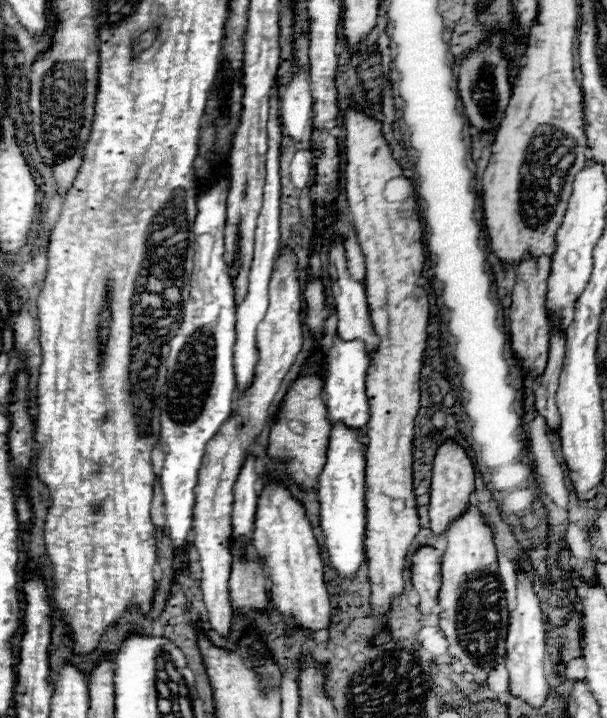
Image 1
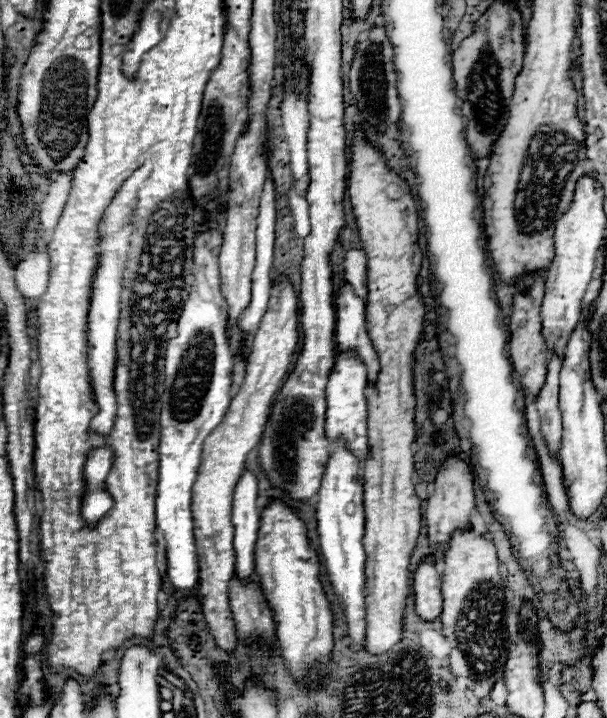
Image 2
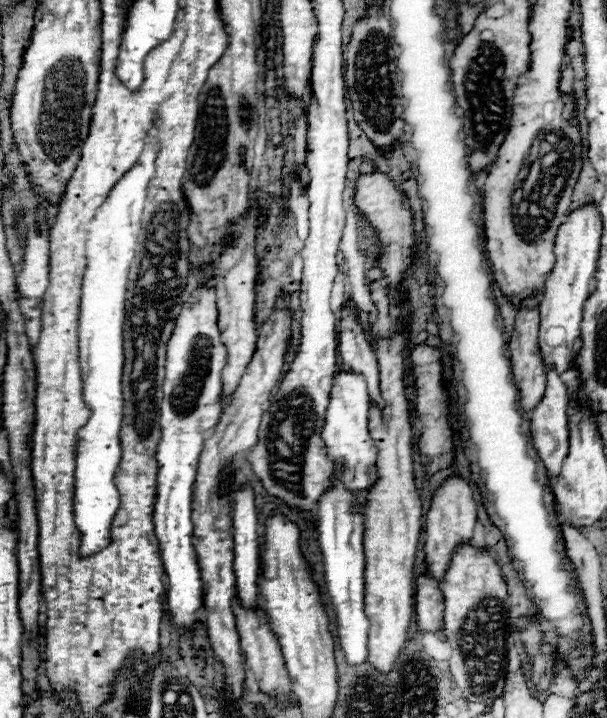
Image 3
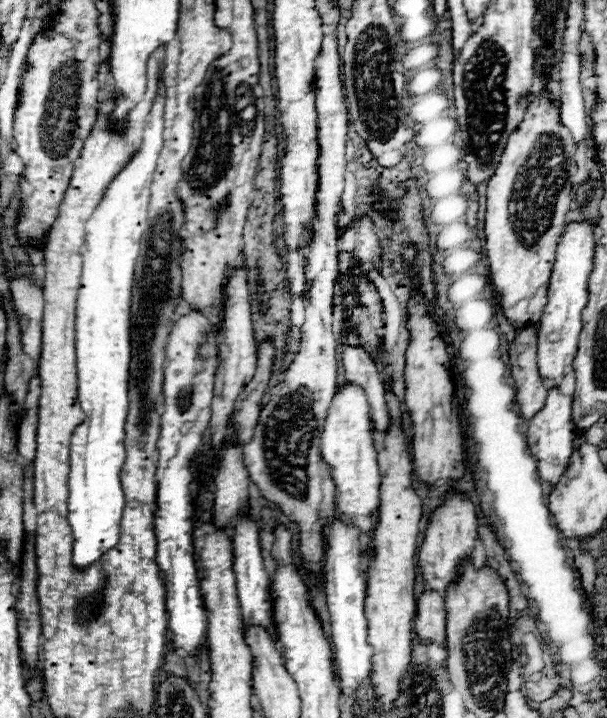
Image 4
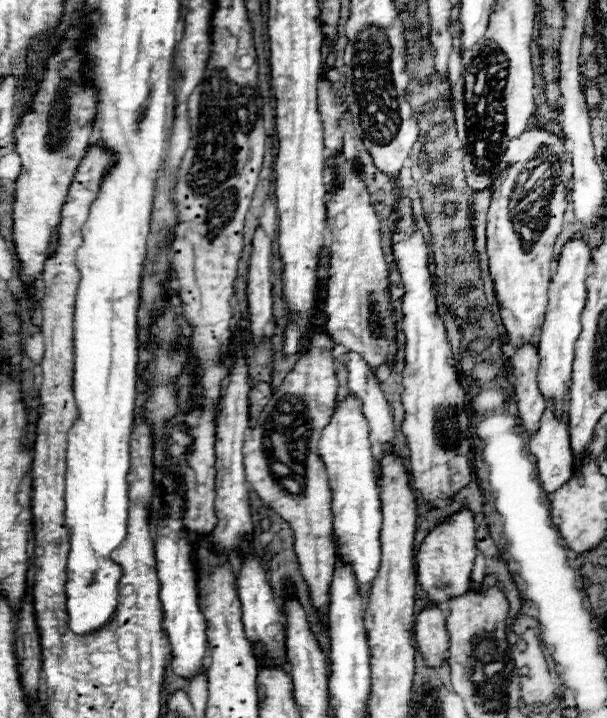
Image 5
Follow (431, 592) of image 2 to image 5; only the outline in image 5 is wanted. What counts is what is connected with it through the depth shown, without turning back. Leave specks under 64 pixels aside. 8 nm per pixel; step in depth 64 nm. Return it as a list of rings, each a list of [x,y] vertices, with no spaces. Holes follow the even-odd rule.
[[[426,604],[416,616],[414,640],[418,650],[424,654],[426,664],[436,668],[446,660],[448,652],[448,632],[446,632],[446,614],[436,604]]]

